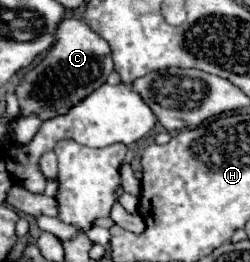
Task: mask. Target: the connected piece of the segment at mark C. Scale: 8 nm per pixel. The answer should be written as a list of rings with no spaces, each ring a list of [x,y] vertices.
[[[64,18],[60,28],[56,30],[56,42],[44,60],[34,66],[24,80],[16,88],[16,96],[20,102],[20,116],[28,116],[38,112],[42,120],[48,120],[58,114],[66,114],[66,110],[88,96],[92,90],[102,86],[108,74],[114,70],[108,42],[94,32],[80,18]]]

